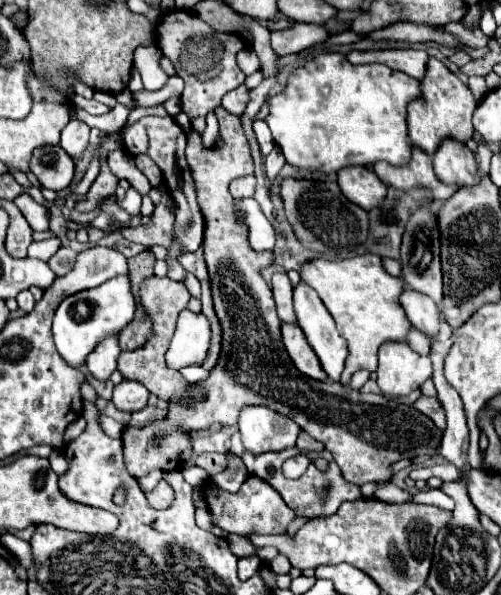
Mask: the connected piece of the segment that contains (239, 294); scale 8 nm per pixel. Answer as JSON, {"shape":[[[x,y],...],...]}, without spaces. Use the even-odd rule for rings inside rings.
{"shape":[[[225,108],[215,110],[219,118],[219,138],[221,146],[205,148],[201,134],[197,130],[187,132],[187,162],[193,170],[195,186],[197,186],[197,200],[205,216],[205,262],[209,268],[211,276],[211,290],[213,290],[213,302],[217,316],[223,326],[223,352],[221,358],[211,372],[211,376],[205,382],[199,382],[209,390],[209,398],[205,402],[197,402],[197,406],[169,406],[169,416],[161,422],[153,422],[145,428],[133,428],[127,426],[122,433],[123,456],[126,469],[133,478],[147,476],[151,470],[179,470],[185,466],[181,462],[181,452],[185,450],[185,460],[191,456],[191,444],[185,434],[185,430],[199,430],[199,428],[209,428],[211,424],[223,424],[223,426],[233,426],[237,424],[237,414],[241,412],[241,406],[249,404],[263,404],[279,414],[285,414],[293,418],[299,428],[307,430],[313,438],[321,440],[325,448],[333,454],[333,460],[341,468],[341,474],[347,482],[355,486],[363,486],[367,482],[389,482],[393,476],[391,466],[405,456],[415,458],[415,456],[425,456],[431,454],[439,448],[441,444],[441,432],[437,426],[419,410],[413,406],[407,406],[403,402],[397,402],[389,396],[383,394],[363,394],[357,390],[349,390],[341,382],[319,382],[313,378],[305,378],[293,362],[289,362],[289,356],[285,354],[283,342],[281,342],[281,320],[277,318],[275,312],[275,300],[273,292],[269,290],[267,282],[259,274],[263,266],[273,264],[273,254],[271,252],[253,252],[245,238],[245,226],[237,222],[237,216],[233,214],[233,198],[229,194],[229,184],[233,178],[253,174],[253,160],[249,154],[249,146],[239,122],[239,116],[229,114]]]}

